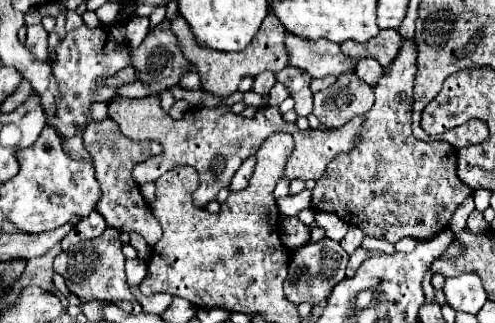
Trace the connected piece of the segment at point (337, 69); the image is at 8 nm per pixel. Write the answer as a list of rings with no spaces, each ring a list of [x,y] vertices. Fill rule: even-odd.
[[[287,34],[287,50],[289,50],[289,64],[305,70],[311,78],[323,76],[339,76],[343,72],[355,70],[357,62],[347,58],[335,42],[317,40],[309,42],[299,36]]]

